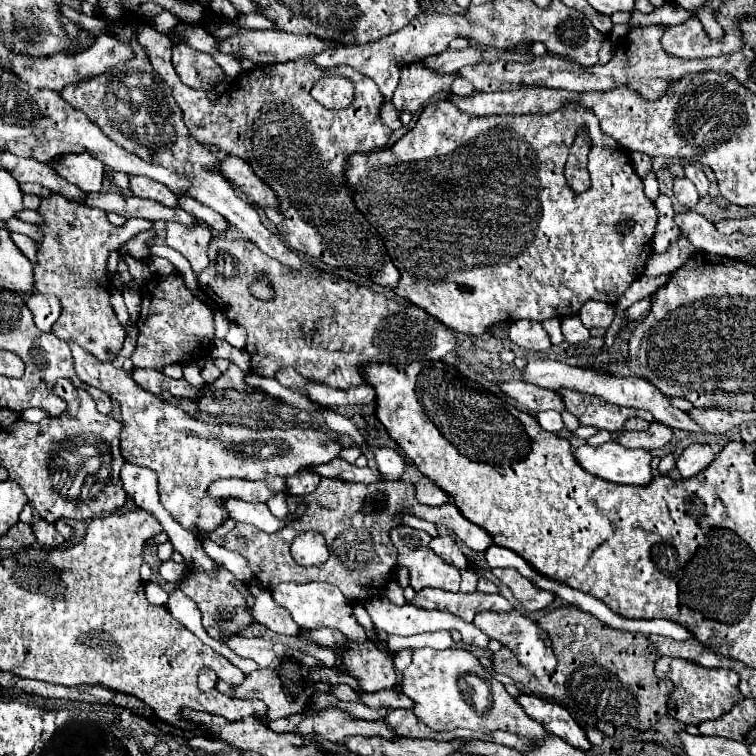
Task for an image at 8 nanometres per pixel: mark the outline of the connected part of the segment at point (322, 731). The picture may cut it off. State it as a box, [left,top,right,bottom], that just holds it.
[314,706,396,744]

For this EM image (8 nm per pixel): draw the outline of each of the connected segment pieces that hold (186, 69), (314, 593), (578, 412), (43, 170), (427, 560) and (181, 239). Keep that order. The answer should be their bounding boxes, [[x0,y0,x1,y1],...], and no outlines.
[[172,44,224,90],[272,582,368,642],[558,390,652,432],[2,152,86,204],[390,526,460,592],[166,218,212,274]]

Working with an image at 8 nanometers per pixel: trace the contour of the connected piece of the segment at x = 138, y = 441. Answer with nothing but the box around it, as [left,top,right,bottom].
[68,342,344,534]

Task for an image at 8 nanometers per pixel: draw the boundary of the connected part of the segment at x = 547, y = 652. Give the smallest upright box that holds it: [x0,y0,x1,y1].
[474,610,556,678]

